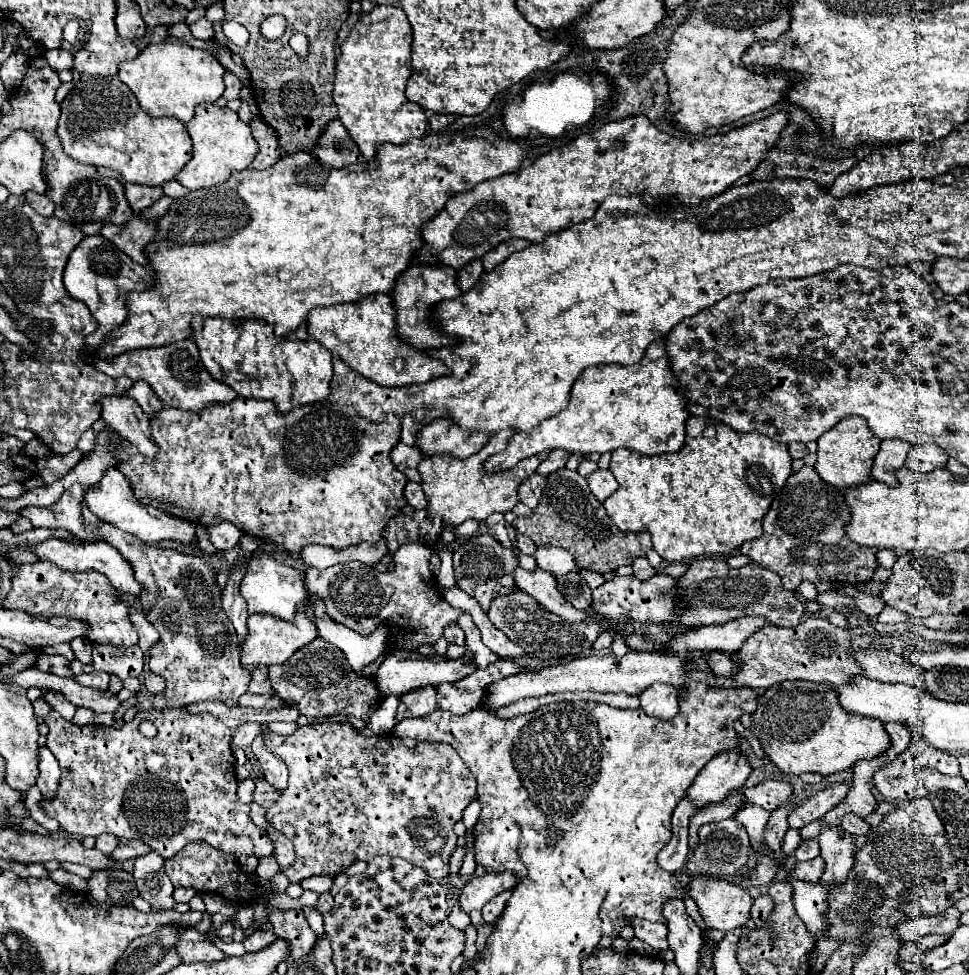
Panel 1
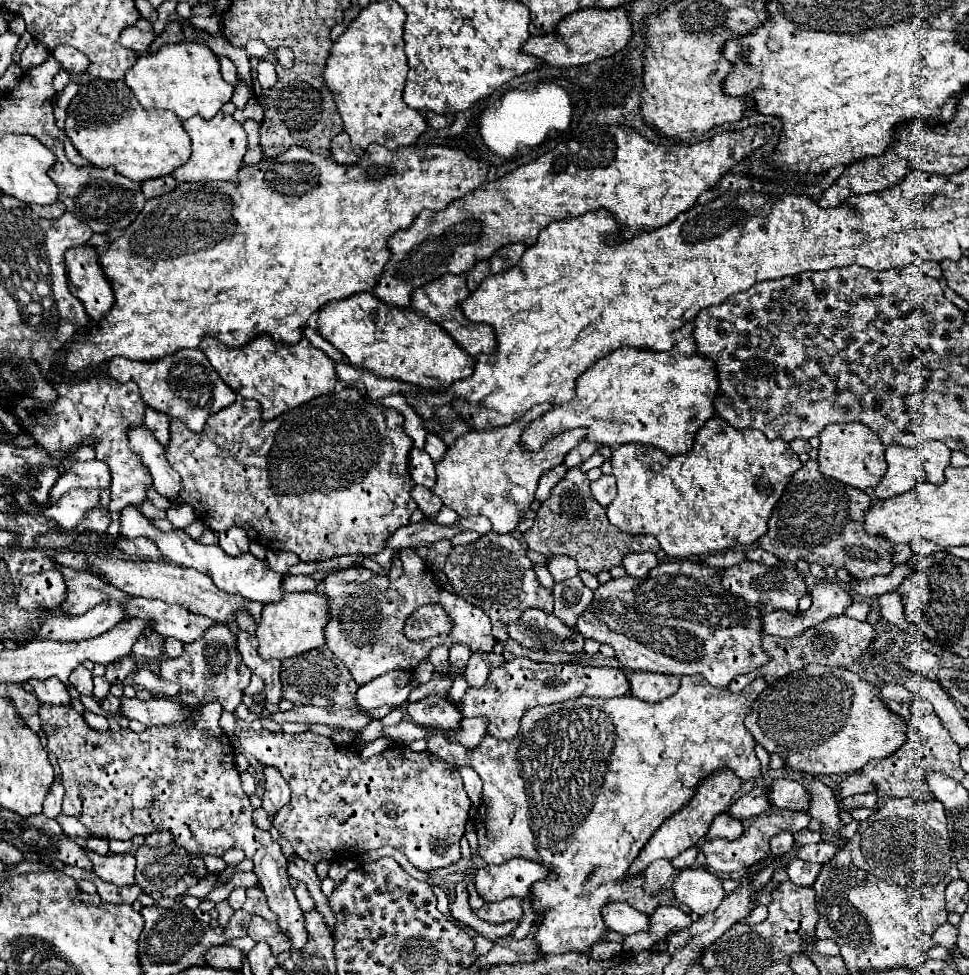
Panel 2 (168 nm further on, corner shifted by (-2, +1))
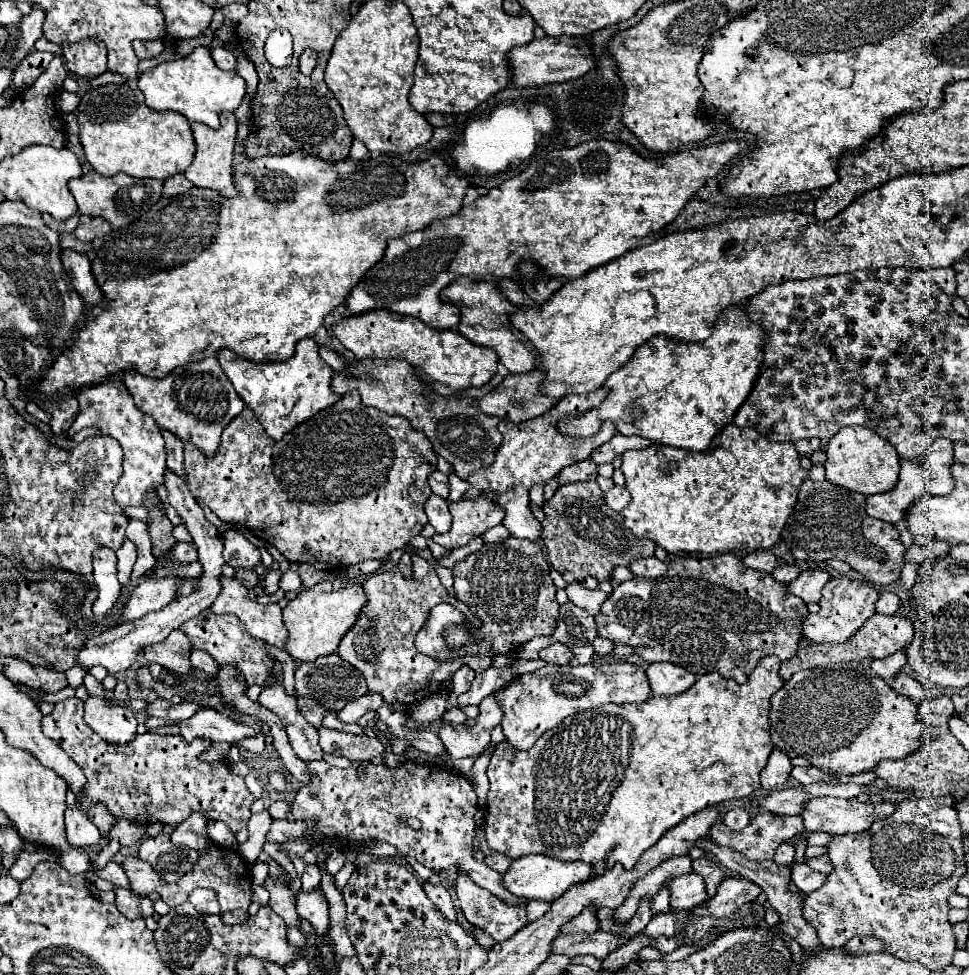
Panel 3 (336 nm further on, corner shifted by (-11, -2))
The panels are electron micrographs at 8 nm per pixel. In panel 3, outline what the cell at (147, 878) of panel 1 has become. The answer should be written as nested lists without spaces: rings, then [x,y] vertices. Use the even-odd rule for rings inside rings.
[[[166,832],[144,838],[138,856],[148,862],[164,882],[176,882],[182,874],[192,870],[198,860],[196,850],[172,844],[170,834]]]

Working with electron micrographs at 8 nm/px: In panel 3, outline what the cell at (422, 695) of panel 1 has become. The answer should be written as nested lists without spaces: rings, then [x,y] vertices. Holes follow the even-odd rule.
[[[488,696],[480,704],[480,716],[476,720],[468,720],[466,724],[452,726],[444,724],[440,728],[440,740],[452,758],[478,758],[486,746],[490,744],[490,728],[500,724],[502,712],[496,706],[496,696]]]

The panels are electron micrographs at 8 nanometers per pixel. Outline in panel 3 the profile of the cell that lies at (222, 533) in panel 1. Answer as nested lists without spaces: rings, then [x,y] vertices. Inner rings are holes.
[[[224,532],[224,560],[232,568],[256,568],[260,564],[260,550],[248,542],[240,532]]]

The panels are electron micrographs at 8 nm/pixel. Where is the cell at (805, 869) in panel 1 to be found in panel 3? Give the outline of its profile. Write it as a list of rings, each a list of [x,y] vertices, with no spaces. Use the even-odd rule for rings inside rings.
[[[792,864],[792,882],[796,884],[796,888],[804,894],[810,894],[814,890],[818,890],[824,884],[826,876],[812,870],[808,864]]]

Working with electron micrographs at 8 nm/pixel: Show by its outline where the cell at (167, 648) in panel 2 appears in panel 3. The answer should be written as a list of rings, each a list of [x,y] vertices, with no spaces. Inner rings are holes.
[[[192,650],[190,660],[192,660],[192,664],[194,664],[196,670],[206,672],[208,676],[216,676],[216,670],[220,668],[220,666],[214,662],[214,658],[212,658],[208,652],[204,652],[204,650]]]

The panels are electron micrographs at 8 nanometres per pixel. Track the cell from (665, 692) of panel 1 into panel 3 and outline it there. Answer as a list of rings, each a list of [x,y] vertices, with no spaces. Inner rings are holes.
[[[656,662],[646,668],[646,676],[650,680],[650,688],[654,696],[674,696],[688,690],[696,676],[682,666],[676,666],[672,662]]]

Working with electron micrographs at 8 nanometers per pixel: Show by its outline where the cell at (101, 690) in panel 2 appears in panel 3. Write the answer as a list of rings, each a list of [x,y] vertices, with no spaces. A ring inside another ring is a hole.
[[[98,696],[84,702],[84,722],[108,744],[128,744],[136,738],[134,712],[128,706],[112,706]]]

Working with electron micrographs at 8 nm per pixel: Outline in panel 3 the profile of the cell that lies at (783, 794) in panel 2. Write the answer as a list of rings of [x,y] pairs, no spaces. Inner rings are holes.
[[[814,798],[802,812],[806,832],[832,832],[832,834],[854,834],[864,832],[872,822],[888,818],[896,806],[892,802],[862,804],[840,798]]]

